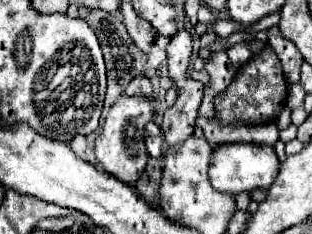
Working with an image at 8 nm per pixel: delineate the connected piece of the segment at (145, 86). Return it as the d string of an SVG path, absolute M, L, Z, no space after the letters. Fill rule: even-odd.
M137 76L131 80L131 84L125 90L127 96L143 96L143 98L151 98L153 96L153 86L149 82L149 78L145 76Z

